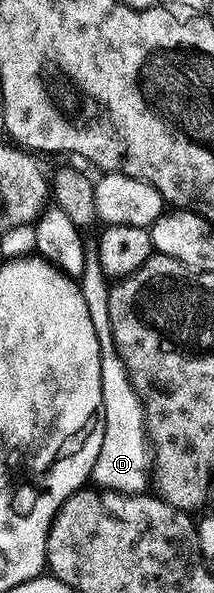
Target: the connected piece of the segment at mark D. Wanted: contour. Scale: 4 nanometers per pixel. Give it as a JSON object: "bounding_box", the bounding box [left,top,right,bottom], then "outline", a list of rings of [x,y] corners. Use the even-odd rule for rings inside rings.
{"bounding_box":[78,247,150,493],"outline":[[[92,247],[85,252],[84,270],[78,279],[82,299],[86,299],[86,311],[90,311],[90,323],[98,335],[98,351],[102,367],[102,407],[104,408],[104,430],[102,451],[94,459],[93,486],[114,493],[142,493],[150,485],[150,445],[146,440],[144,408],[128,379],[128,372],[114,347],[110,311],[108,310],[109,280],[100,267],[100,250]]]}

